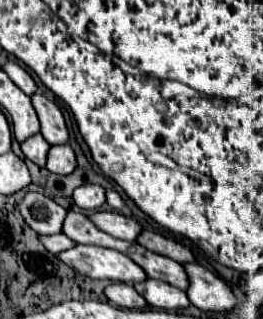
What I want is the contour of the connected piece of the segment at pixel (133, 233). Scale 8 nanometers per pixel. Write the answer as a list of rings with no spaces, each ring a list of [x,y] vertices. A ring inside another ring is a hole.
[[[93,211],[87,215],[101,231],[109,233],[111,237],[123,239],[133,243],[141,231],[139,223],[127,215],[121,215],[117,211]]]

